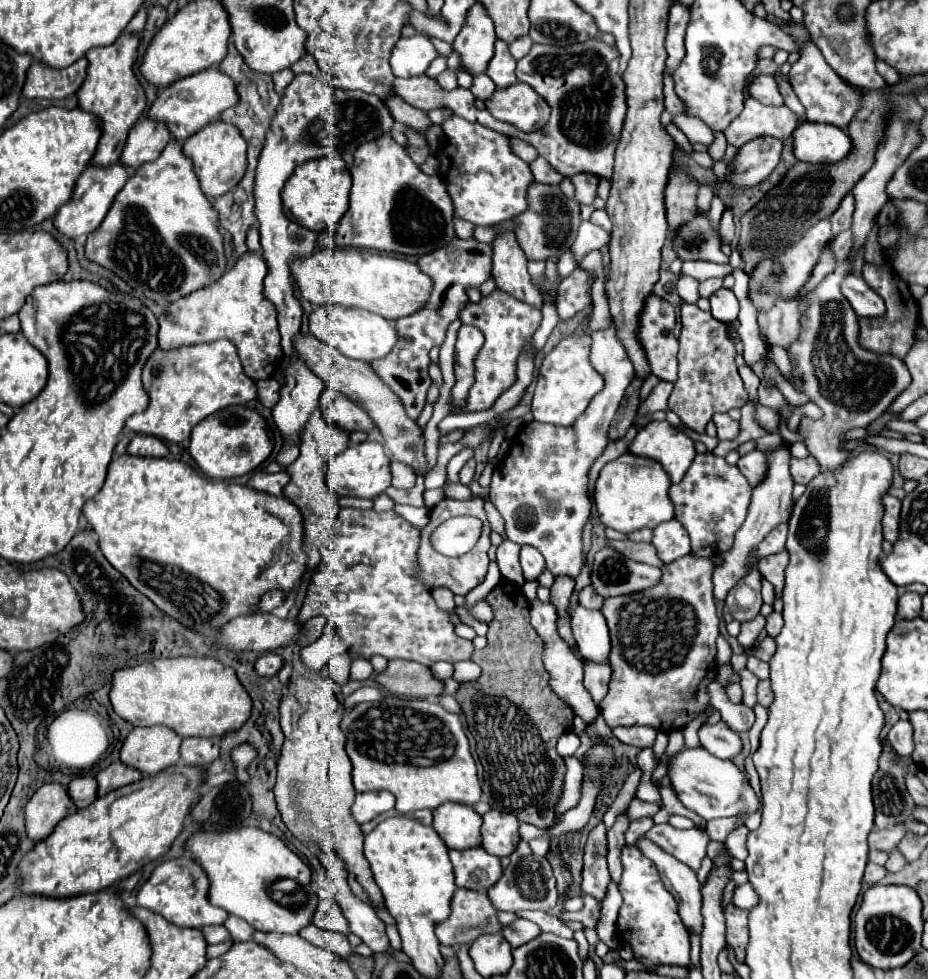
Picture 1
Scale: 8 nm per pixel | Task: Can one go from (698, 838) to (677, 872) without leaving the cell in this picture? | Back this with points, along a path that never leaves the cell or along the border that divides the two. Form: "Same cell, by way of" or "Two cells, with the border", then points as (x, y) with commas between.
Two cells, with the border (645, 835), (651, 841), (657, 842), (657, 845), (660, 845), (667, 853), (676, 857), (681, 863), (687, 864), (697, 872)

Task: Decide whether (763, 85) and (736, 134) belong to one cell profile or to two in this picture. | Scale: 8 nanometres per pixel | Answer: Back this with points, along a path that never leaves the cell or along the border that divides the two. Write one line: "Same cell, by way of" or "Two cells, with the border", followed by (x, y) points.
Two cells, with the border (747, 95), (753, 96), (754, 98), (761, 100), (765, 105), (768, 106), (784, 106)

